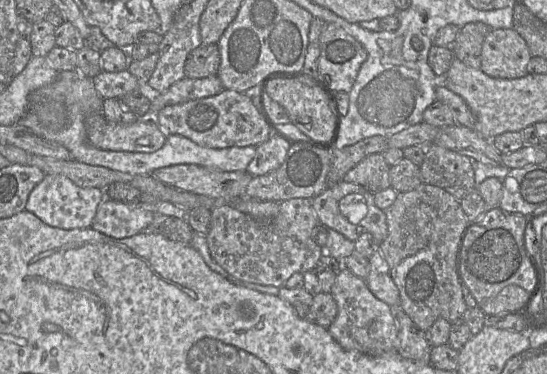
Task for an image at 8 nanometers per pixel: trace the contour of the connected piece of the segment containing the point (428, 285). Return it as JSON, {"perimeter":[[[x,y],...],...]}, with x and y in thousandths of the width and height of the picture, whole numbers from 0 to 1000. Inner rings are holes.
{"perimeter":[[[771,489],[757,508],[728,516],[720,543],[702,570],[709,623],[693,655],[693,671],[706,693],[715,741],[729,775],[731,824],[777,888],[801,850],[824,866],[843,856],[854,818],[837,733],[837,676],[845,631],[859,594],[841,537],[808,503]]]}

